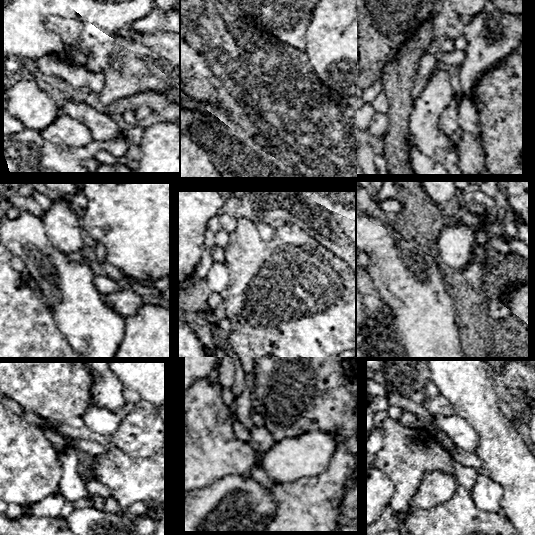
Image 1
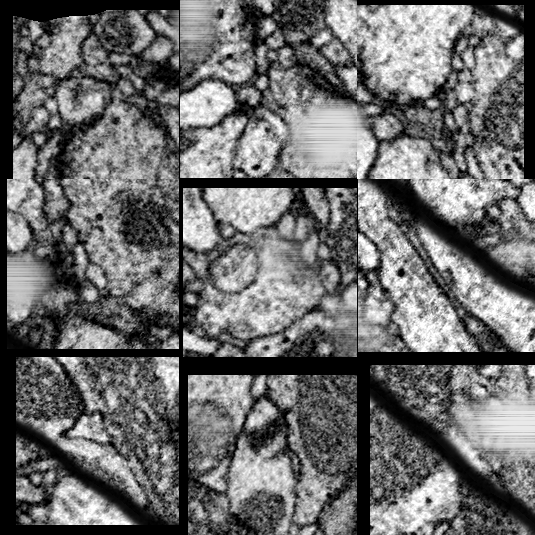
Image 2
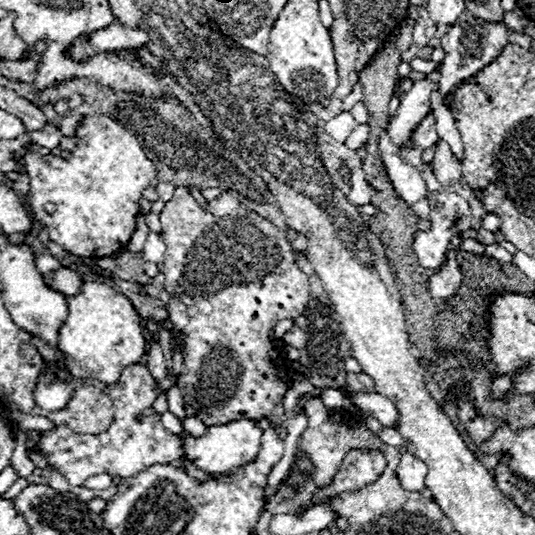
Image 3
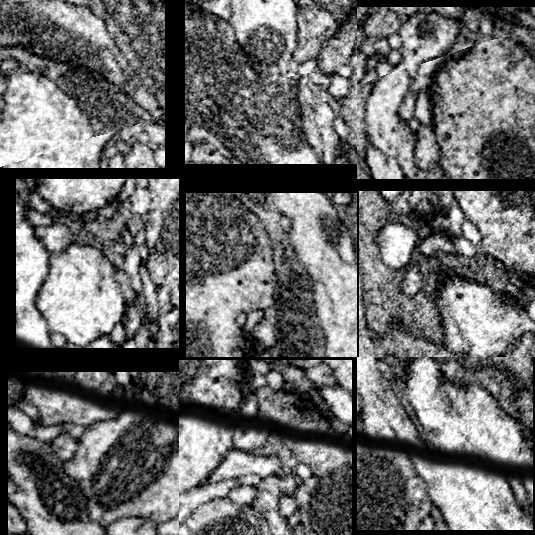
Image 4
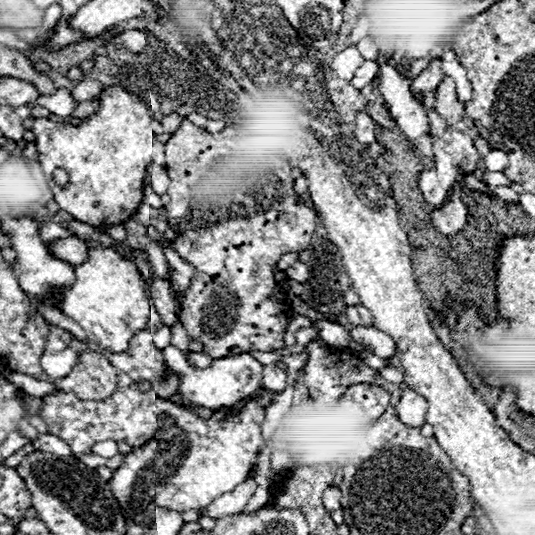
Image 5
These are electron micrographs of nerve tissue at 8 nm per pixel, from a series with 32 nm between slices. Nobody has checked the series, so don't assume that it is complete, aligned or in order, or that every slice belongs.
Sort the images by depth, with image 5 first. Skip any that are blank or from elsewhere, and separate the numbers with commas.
5, 3, 1, 4, 2

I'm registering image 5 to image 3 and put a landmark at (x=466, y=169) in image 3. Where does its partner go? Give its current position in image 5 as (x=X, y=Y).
(x=472, y=107)

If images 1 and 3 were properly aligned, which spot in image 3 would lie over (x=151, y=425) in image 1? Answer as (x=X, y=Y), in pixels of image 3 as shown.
(x=101, y=403)

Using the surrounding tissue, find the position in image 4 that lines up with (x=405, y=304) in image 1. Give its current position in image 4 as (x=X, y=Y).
(x=320, y=277)

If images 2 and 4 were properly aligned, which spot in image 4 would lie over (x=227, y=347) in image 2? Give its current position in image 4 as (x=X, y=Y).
(x=62, y=435)

